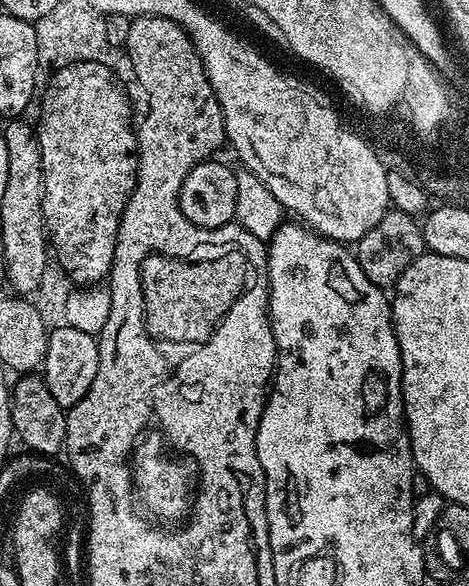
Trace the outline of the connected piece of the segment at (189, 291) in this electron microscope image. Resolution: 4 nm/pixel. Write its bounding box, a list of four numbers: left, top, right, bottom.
[140,249,248,345]

